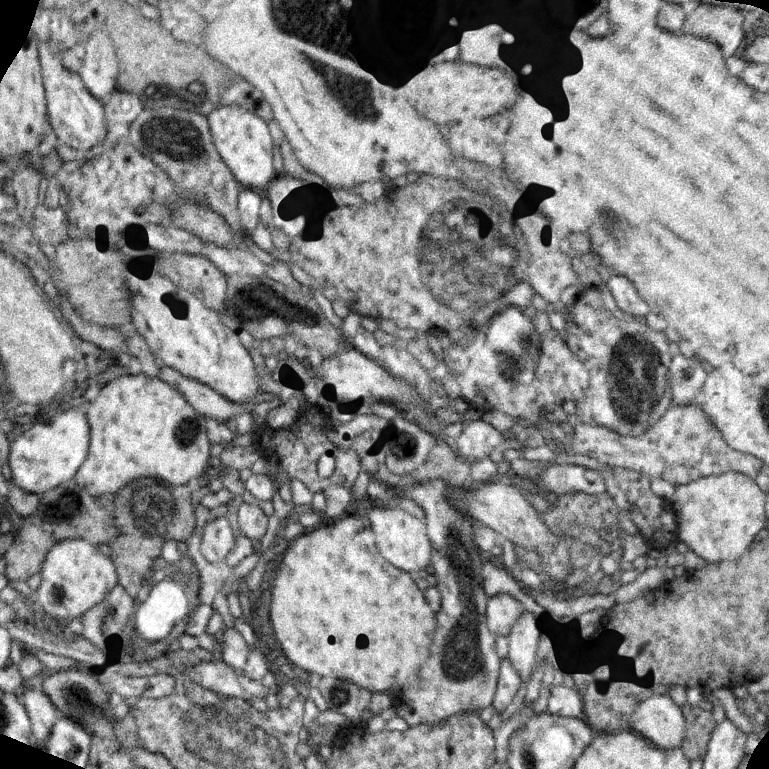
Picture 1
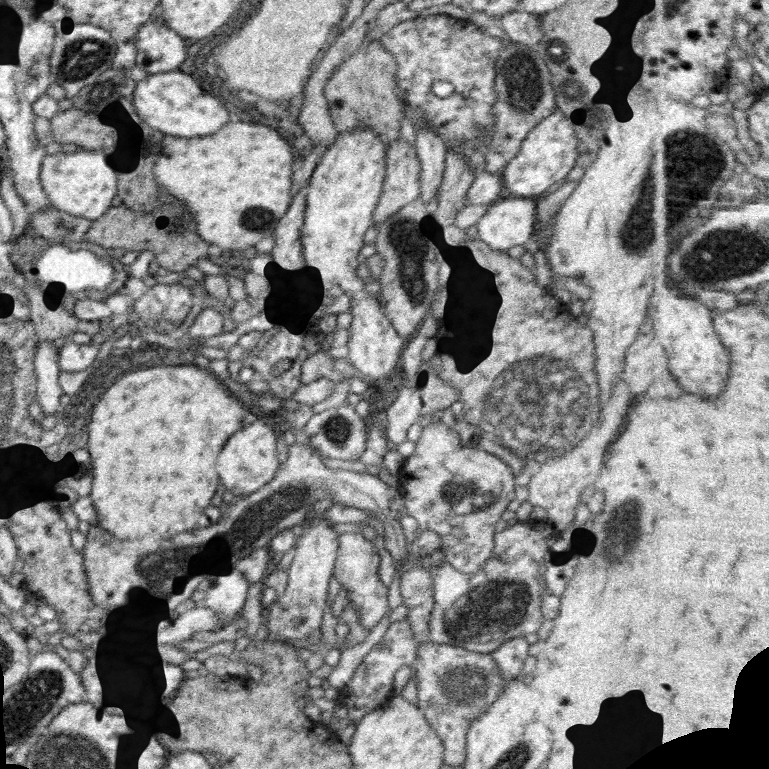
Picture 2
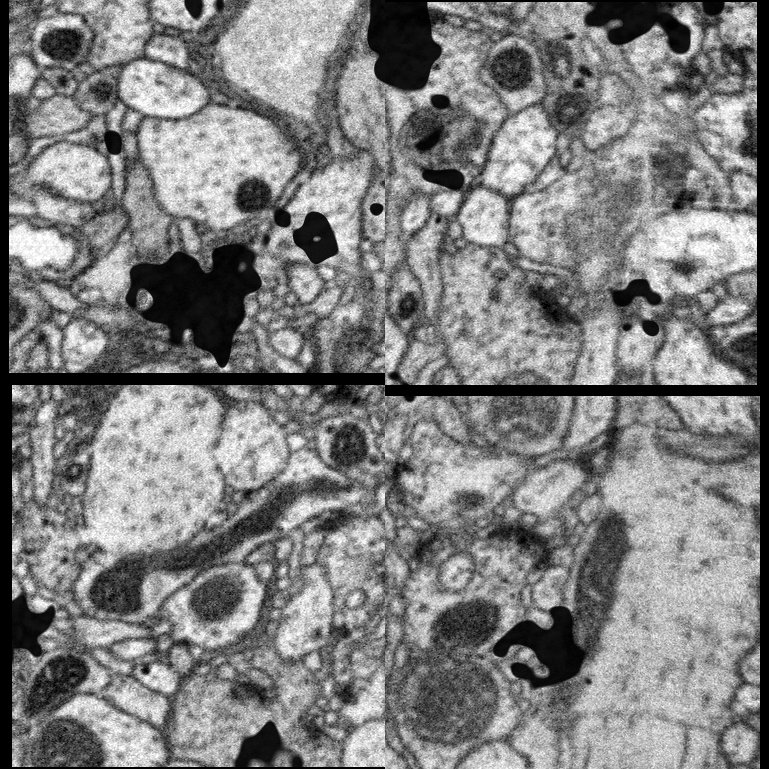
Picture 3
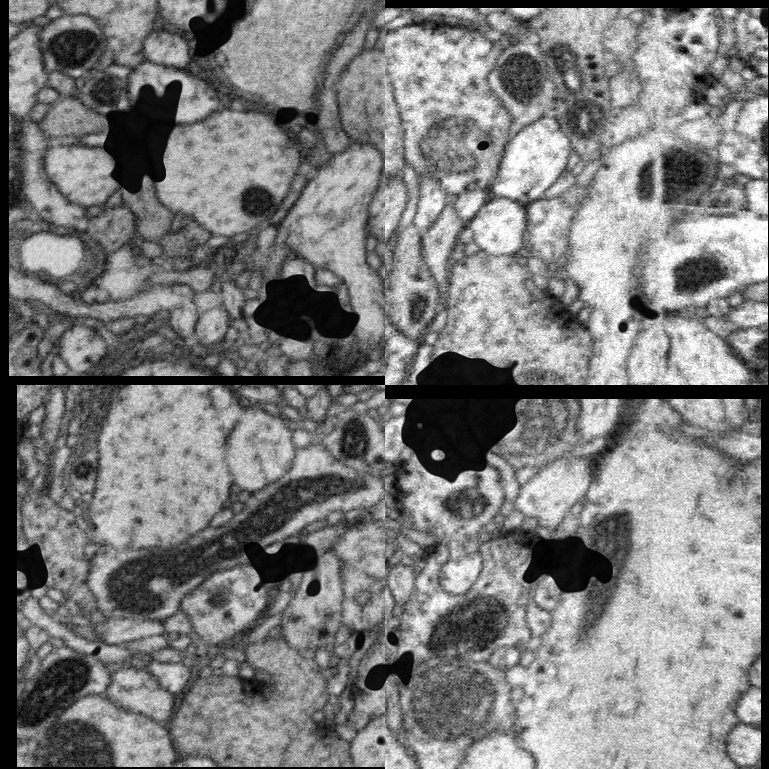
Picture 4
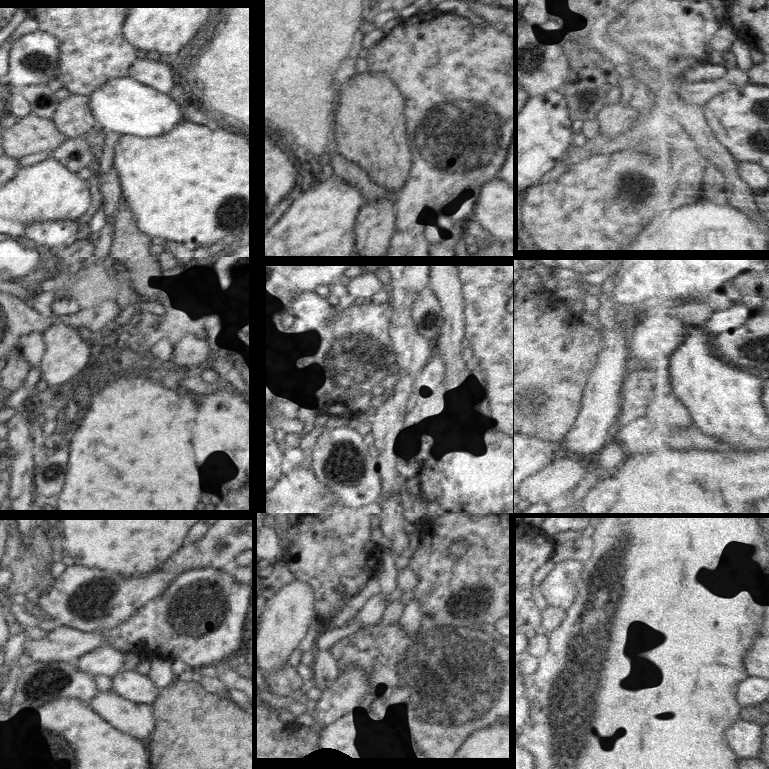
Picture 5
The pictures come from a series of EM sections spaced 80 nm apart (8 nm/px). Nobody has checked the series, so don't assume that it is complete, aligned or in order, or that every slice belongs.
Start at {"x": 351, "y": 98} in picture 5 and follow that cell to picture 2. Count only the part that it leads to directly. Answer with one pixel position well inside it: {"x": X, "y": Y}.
{"x": 364, "y": 93}

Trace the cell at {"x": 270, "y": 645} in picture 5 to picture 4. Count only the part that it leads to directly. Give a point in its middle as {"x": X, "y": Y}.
{"x": 311, "y": 620}

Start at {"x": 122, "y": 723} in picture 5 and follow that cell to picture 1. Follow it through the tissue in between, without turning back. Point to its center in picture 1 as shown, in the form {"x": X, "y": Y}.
{"x": 549, "y": 745}

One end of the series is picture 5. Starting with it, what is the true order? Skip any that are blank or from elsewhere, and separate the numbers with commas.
5, 3, 4, 2, 1

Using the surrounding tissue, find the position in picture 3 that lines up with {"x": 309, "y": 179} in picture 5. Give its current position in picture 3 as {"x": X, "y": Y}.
{"x": 309, "y": 168}

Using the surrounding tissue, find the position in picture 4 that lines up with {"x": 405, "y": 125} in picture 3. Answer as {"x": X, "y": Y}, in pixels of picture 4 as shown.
{"x": 417, "y": 131}

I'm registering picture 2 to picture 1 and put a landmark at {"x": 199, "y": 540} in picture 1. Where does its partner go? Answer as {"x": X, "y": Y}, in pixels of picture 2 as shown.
{"x": 167, "y": 279}

